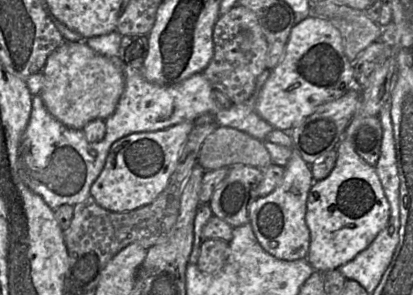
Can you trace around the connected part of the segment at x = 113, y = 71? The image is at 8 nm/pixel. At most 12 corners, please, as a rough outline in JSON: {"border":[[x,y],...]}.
{"border":[[65,40],[40,96],[64,126],[106,120],[125,89],[117,58]]}

